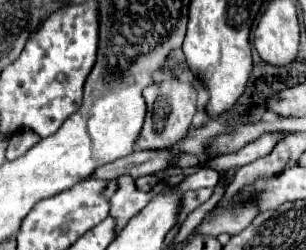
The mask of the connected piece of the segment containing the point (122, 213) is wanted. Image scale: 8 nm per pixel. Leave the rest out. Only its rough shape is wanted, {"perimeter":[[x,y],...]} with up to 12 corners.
{"perimeter":[[116,177],[110,215],[118,231],[150,203],[152,193],[136,189],[132,177]]}

